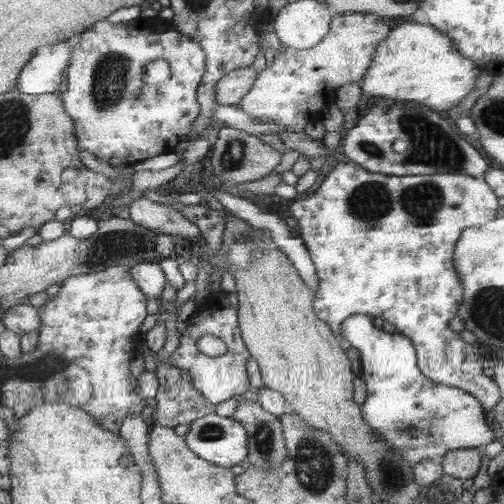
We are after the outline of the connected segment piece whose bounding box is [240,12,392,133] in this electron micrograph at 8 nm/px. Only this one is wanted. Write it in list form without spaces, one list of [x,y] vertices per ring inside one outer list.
[[[334,13],[330,33],[319,44],[303,50],[287,47],[265,70],[258,72],[250,93],[240,101],[241,108],[254,120],[286,126],[293,132],[301,133],[308,124],[321,117],[322,110],[326,106],[335,104],[338,88],[352,82],[363,83],[368,70],[374,64],[378,46],[386,40],[391,31],[391,26],[384,21],[383,17],[376,14]]]

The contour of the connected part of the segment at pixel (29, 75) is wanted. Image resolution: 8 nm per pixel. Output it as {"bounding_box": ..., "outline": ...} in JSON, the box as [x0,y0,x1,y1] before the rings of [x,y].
{"bounding_box":[19,40,76,95],"outline":[[[70,40],[38,48],[33,60],[23,68],[19,90],[31,95],[57,92],[61,80],[67,77],[75,42],[76,40]]]}

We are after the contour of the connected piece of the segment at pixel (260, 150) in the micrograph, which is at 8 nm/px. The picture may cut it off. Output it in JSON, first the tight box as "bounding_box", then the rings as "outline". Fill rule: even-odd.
{"bounding_box":[211,127,281,183],"outline":[[[222,127],[218,132],[218,139],[213,145],[211,163],[214,177],[218,182],[250,183],[271,175],[271,172],[281,164],[281,152],[273,146],[265,144],[263,140],[253,137],[244,130]]]}

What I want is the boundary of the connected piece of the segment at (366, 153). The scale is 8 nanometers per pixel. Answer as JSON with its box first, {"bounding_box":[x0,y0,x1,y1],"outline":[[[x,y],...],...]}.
{"bounding_box":[341,102,489,176],"outline":[[[409,102],[405,106],[386,106],[378,103],[368,113],[354,117],[352,128],[341,142],[349,160],[373,173],[391,176],[419,176],[419,174],[486,174],[489,162],[470,144],[469,138],[457,125],[445,120],[439,112],[427,106]]]}

